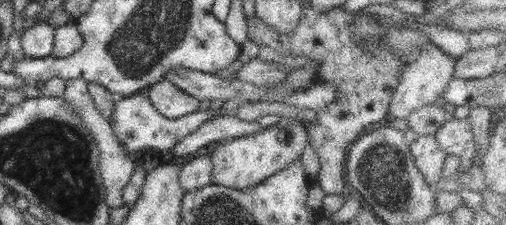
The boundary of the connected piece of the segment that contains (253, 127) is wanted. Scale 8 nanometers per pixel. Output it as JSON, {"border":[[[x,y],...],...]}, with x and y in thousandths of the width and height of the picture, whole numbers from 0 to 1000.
{"border":[[[427,520],[425,529],[401,547],[397,564],[366,613],[352,622],[338,658],[338,684],[346,693],[366,693],[381,684],[417,631],[449,631],[464,613],[508,596],[520,587],[508,542],[480,542],[468,520]]]}

